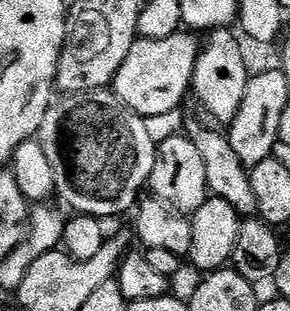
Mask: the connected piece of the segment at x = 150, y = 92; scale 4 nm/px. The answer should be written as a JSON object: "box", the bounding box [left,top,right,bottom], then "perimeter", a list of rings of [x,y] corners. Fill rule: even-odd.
{"box":[113,32,201,118],"perimeter":[[[180,32],[169,36],[165,40],[137,40],[133,44],[133,48],[129,52],[129,56],[125,56],[125,64],[121,64],[121,68],[117,72],[113,83],[113,91],[132,110],[135,114],[140,114],[143,118],[159,118],[162,114],[171,114],[183,102],[183,97],[188,97],[191,89],[191,81],[193,80],[193,72],[195,65],[199,59],[199,51],[201,42],[194,33]]]}

